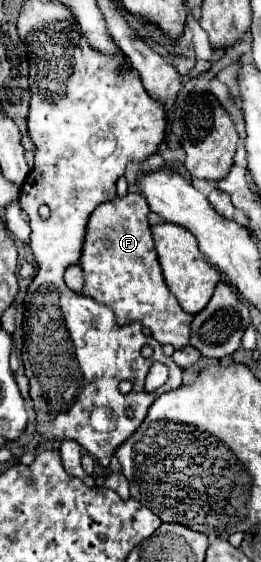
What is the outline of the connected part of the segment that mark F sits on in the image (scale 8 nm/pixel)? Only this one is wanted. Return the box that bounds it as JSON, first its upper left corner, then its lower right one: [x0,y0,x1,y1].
[81,192,193,348]

